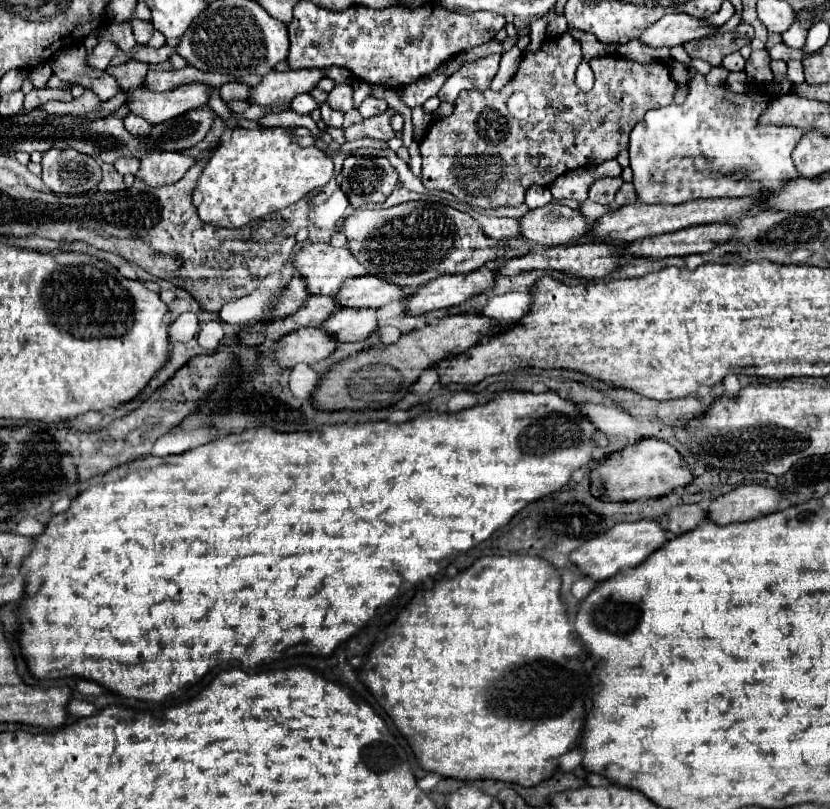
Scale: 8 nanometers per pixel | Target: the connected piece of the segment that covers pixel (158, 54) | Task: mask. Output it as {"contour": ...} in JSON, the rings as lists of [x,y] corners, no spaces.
{"contour":[[[144,45],[144,47],[136,49],[134,57],[136,57],[138,61],[144,61],[144,63],[148,63],[148,65],[154,65],[154,63],[168,61],[170,53],[174,53],[174,51],[176,51],[176,49],[174,49],[174,47],[168,47],[168,45],[164,45],[164,47],[158,47],[158,49]]]}

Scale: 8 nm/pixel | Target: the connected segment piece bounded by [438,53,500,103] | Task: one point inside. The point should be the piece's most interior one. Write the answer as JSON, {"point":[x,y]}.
{"point":[477,75]}

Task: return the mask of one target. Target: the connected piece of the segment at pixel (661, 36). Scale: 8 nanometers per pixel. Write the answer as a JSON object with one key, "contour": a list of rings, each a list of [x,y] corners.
{"contour":[[[666,15],[642,31],[640,43],[646,47],[674,47],[692,39],[708,37],[712,31],[714,29],[702,19],[690,15]]]}

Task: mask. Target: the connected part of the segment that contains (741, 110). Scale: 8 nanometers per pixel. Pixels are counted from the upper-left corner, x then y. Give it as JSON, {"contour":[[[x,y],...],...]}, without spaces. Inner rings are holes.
{"contour":[[[696,73],[688,83],[688,97],[682,105],[670,103],[666,107],[652,109],[632,129],[628,151],[632,155],[632,183],[636,187],[638,201],[650,205],[680,205],[692,199],[760,197],[762,193],[778,193],[790,181],[798,179],[792,151],[806,131],[792,129],[792,125],[764,125],[758,121],[774,99],[776,97],[766,91],[766,85],[750,85],[744,93],[734,93],[728,85],[710,85],[704,75]]]}

